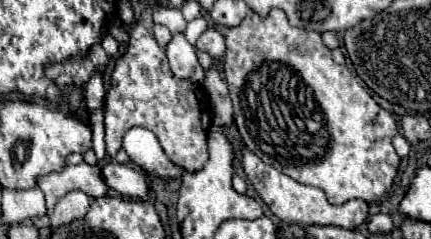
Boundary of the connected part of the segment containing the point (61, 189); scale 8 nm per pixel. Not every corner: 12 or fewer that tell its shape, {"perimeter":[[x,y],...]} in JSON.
{"perimeter":[[81,162],[37,178],[47,214],[71,190],[91,198],[109,192],[101,166]]}

